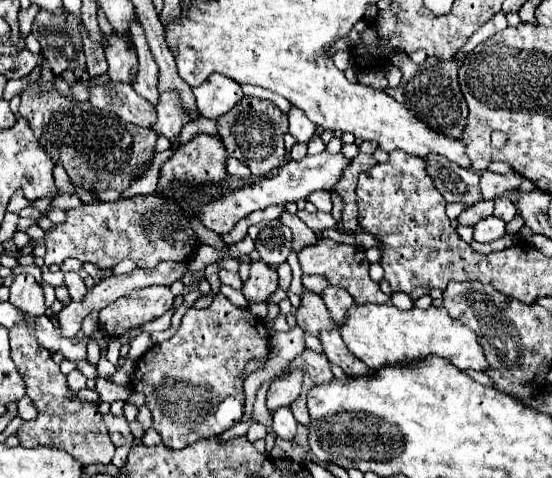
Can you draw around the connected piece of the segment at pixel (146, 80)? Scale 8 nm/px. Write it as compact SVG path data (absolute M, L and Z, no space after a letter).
M139 22L131 28L131 32L133 32L133 44L137 50L137 58L139 58L139 70L137 70L133 88L139 96L143 96L153 106L157 106L157 102L159 102L159 90L157 90L159 66L155 64L155 60L149 52L149 46L147 46L147 40L143 38L143 28L139 26Z

